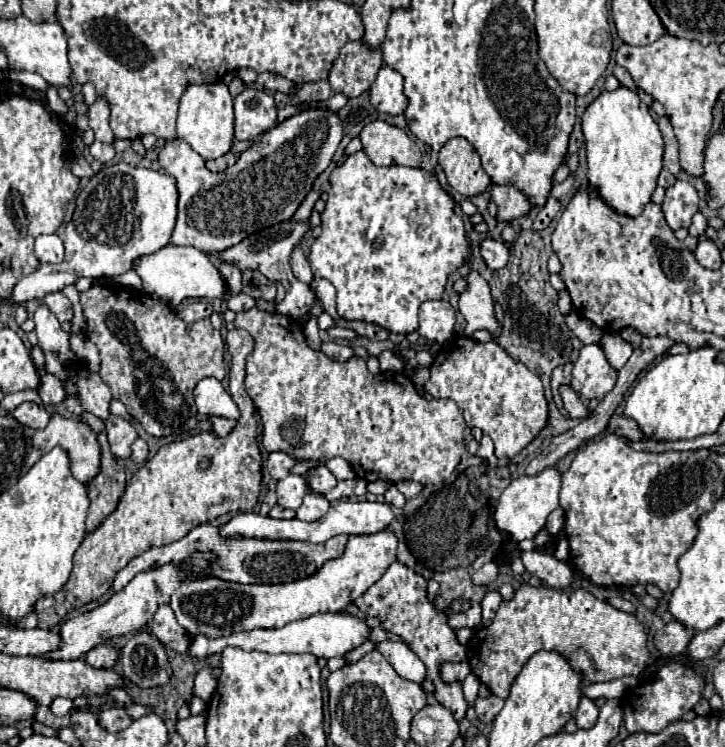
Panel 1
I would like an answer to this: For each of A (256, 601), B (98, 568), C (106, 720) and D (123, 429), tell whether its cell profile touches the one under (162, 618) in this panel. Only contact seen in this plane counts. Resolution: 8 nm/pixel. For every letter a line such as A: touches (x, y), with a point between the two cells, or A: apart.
A: touches (177, 621)
B: apart
C: apart
D: apart

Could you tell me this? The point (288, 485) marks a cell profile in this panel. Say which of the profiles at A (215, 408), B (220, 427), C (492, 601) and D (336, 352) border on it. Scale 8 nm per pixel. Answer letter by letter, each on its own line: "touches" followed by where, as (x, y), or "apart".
A: apart
B: apart
C: apart
D: apart

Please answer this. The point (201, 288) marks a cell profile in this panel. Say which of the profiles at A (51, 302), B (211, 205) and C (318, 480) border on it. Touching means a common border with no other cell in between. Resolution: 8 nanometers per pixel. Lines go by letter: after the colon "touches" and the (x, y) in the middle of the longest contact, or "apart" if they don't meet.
A: apart
B: touches (192, 247)
C: apart

